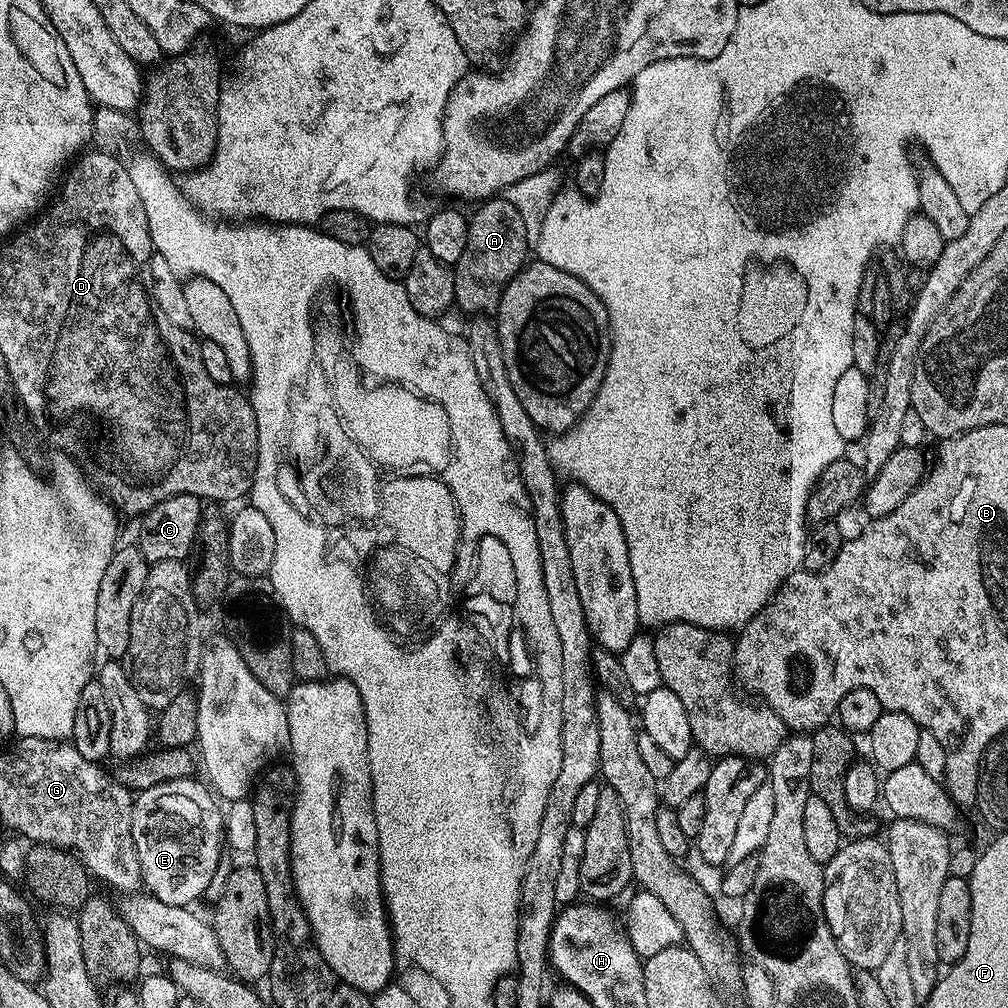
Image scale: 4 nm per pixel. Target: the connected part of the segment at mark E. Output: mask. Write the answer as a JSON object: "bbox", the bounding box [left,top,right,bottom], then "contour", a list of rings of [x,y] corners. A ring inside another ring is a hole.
{"bbox":[133,778,226,906],"contour":[[[189,778],[186,780],[167,780],[158,786],[150,786],[147,790],[139,793],[135,797],[133,806],[133,838],[134,846],[137,847],[138,861],[141,863],[141,878],[143,880],[143,887],[147,889],[151,895],[159,898],[162,902],[167,904],[182,904],[185,906],[195,905],[195,900],[198,901],[203,897],[204,891],[210,883],[210,878],[214,875],[215,867],[218,866],[219,858],[222,853],[222,847],[226,840],[226,820],[222,815],[221,805],[218,803],[217,797],[203,783],[202,785],[196,781],[196,778]]]}

